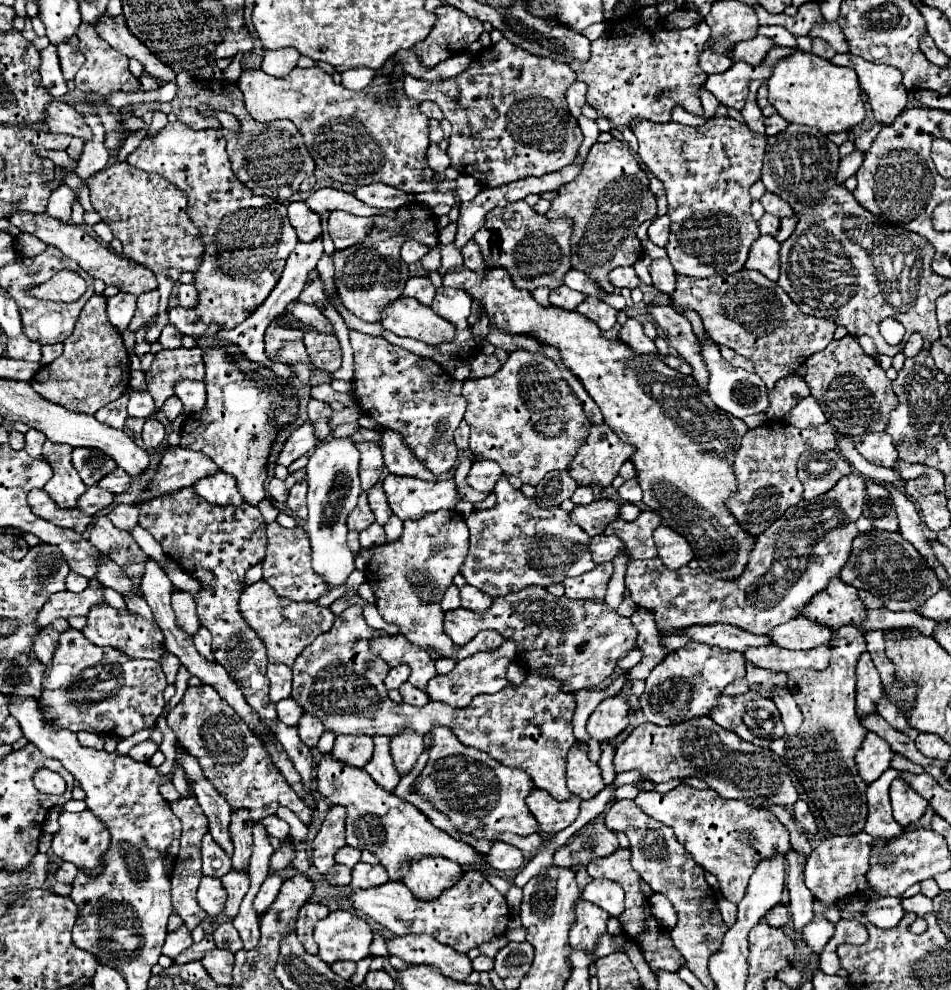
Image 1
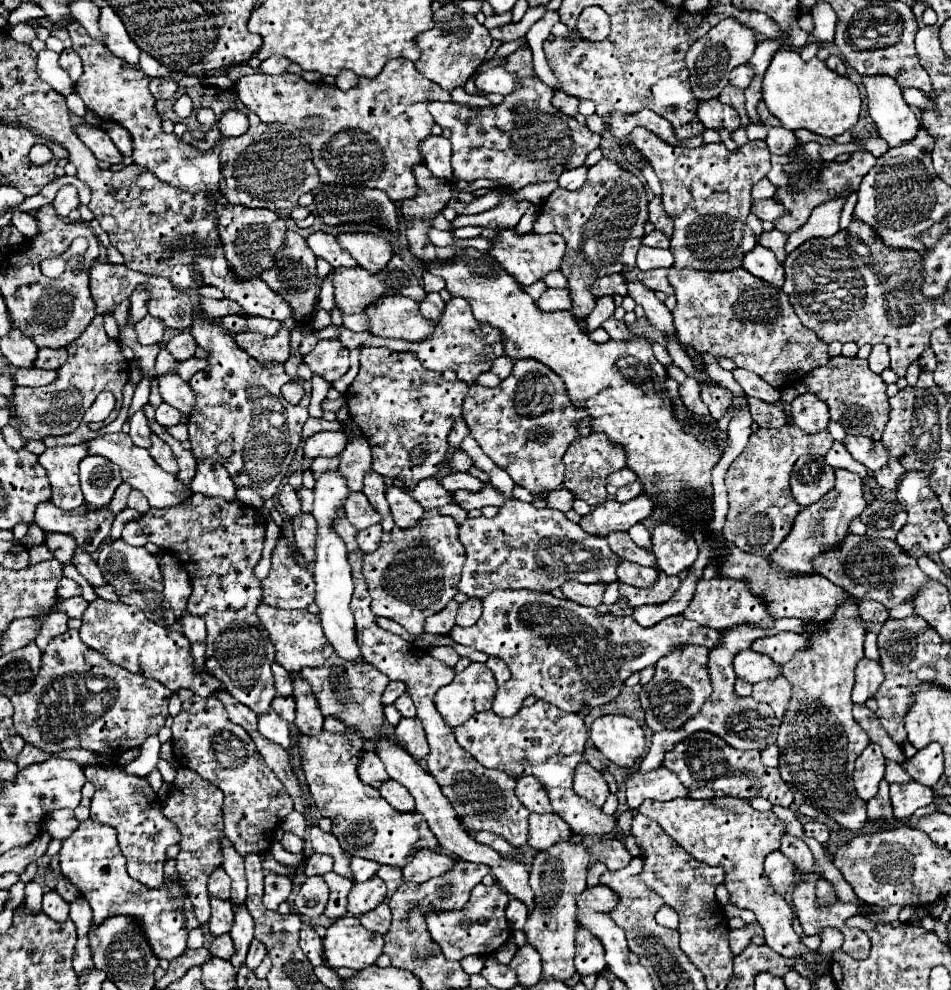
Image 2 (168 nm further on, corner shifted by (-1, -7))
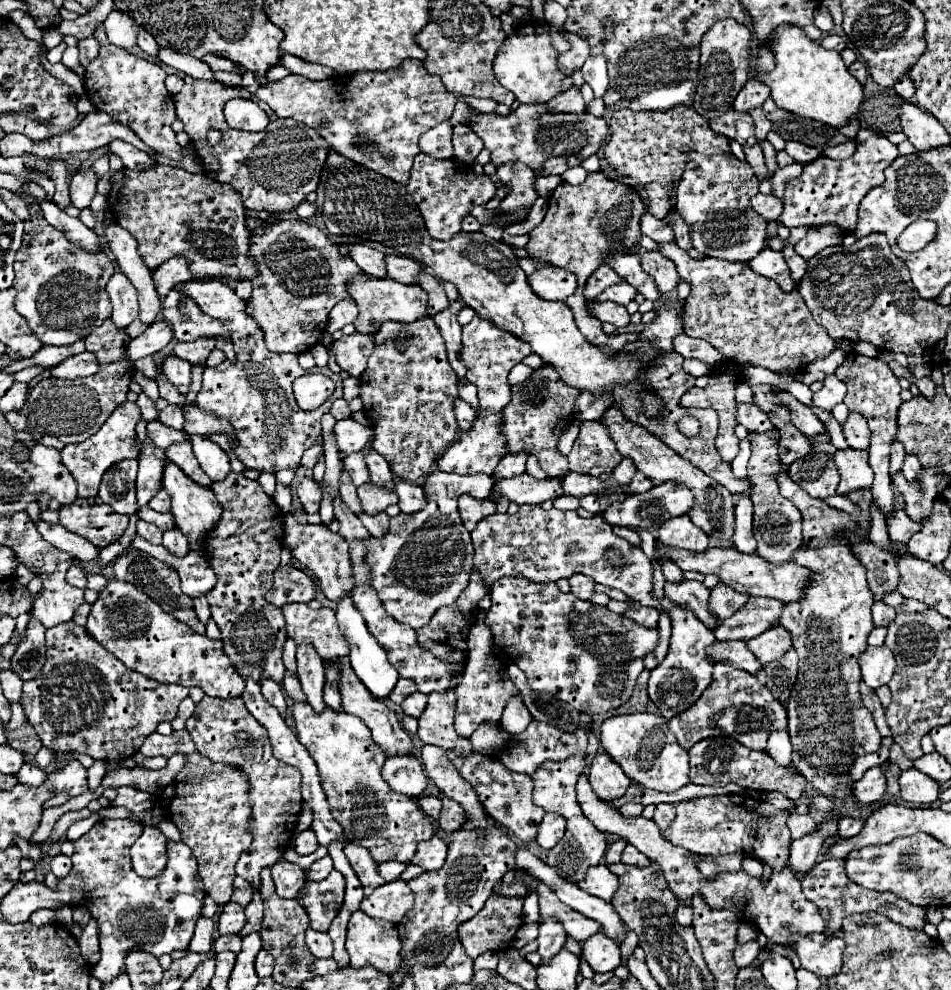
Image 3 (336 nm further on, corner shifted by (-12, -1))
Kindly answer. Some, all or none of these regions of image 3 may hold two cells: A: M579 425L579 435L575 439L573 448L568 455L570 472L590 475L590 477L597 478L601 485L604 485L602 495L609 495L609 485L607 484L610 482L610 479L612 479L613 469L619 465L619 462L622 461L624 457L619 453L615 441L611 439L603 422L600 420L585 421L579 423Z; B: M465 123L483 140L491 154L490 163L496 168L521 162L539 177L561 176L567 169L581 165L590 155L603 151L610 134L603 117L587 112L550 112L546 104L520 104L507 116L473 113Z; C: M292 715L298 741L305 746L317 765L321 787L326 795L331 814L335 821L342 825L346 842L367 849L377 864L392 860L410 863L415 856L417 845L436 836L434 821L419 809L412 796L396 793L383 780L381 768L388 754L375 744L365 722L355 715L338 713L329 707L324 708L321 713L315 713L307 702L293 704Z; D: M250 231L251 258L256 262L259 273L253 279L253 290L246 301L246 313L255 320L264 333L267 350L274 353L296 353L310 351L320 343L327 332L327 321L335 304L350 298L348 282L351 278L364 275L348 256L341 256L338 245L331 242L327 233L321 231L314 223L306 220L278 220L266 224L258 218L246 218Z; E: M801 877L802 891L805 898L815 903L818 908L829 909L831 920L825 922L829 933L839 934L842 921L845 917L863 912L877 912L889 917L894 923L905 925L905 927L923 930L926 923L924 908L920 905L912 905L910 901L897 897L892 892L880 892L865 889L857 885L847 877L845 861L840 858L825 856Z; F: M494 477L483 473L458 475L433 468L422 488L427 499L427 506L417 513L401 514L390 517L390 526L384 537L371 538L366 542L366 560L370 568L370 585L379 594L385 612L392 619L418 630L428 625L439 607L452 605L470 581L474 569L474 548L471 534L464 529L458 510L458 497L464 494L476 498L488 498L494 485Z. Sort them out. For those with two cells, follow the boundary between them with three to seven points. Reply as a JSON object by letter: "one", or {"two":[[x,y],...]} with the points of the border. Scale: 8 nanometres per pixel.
{"A":"one","B":"one","C":"one","D":"one","E":"one","F":"one"}

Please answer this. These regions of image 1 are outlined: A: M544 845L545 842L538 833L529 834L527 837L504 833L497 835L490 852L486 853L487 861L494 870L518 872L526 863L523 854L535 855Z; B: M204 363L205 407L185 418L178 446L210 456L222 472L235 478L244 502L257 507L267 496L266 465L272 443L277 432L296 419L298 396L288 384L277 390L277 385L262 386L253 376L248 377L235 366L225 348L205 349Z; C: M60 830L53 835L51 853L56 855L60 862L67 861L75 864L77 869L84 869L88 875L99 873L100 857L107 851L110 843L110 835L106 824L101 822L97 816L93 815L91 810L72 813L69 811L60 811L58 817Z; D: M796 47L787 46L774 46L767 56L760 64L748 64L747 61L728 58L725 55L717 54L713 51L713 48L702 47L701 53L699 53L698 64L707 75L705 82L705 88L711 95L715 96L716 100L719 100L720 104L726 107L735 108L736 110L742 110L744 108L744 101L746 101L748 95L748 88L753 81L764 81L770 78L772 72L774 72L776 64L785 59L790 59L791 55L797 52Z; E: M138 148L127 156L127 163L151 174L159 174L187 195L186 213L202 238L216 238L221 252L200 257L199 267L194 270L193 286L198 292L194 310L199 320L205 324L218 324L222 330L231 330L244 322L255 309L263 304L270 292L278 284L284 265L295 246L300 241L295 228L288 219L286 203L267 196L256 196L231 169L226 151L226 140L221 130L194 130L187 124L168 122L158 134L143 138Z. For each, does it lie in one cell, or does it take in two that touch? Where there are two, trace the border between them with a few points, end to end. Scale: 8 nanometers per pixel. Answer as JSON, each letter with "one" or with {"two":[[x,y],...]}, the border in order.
{"A":{"two":[[496,841],[502,840],[511,843],[523,853]]},"B":"one","C":"one","D":{"two":[[734,61],[725,71],[712,73],[708,76]]},"E":"one"}

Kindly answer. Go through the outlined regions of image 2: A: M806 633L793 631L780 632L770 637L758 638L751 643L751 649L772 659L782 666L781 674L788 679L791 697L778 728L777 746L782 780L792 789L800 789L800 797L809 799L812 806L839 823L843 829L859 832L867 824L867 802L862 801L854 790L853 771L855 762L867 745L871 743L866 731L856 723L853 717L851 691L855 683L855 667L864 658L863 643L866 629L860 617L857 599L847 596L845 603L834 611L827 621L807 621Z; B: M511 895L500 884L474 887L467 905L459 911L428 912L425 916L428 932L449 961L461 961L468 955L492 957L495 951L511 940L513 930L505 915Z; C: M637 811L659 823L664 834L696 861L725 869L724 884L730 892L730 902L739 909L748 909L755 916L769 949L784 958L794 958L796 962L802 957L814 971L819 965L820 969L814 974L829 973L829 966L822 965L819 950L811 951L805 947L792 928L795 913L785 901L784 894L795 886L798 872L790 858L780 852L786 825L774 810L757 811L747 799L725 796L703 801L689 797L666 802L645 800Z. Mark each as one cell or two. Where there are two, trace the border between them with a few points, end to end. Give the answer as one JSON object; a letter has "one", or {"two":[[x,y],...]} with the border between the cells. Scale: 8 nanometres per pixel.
{"A":{"two":[[806,633],[806,646],[798,650],[781,665]]},"B":"one","C":{"two":[[779,850],[772,851],[764,859],[763,871],[774,889],[783,896]]}}

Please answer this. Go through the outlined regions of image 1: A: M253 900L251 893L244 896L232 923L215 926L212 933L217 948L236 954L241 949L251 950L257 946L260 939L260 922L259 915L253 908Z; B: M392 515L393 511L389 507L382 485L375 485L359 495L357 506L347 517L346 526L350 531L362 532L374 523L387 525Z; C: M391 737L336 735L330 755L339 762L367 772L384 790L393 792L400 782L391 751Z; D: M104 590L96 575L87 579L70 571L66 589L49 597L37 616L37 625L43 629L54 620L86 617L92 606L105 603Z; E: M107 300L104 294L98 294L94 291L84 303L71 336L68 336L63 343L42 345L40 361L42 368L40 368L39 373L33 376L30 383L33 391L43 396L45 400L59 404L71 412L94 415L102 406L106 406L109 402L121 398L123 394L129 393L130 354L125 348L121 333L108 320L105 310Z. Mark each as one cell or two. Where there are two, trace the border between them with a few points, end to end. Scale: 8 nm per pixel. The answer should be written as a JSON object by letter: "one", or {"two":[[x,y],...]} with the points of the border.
{"A":{"two":[[232,923],[243,942],[244,948]]},"B":{"two":[[366,491],[367,502],[375,522]]},"C":{"two":[[372,737],[373,747],[371,755],[362,768]]},"D":{"two":[[89,579],[81,591],[73,592],[66,589]]},"E":{"two":[[63,343],[62,352],[49,363],[42,365]]}}

